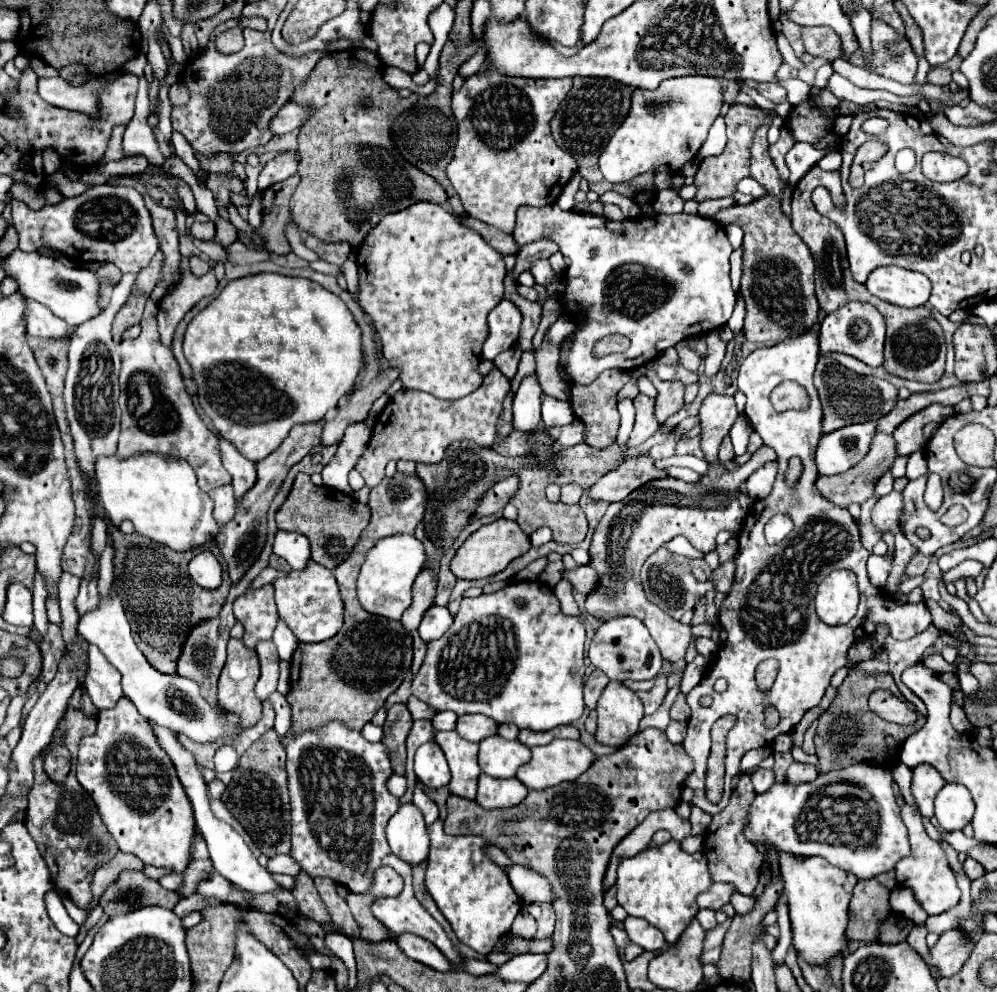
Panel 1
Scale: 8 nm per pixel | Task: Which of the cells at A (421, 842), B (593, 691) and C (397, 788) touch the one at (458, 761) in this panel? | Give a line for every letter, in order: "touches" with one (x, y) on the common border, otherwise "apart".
A: apart
B: apart
C: apart

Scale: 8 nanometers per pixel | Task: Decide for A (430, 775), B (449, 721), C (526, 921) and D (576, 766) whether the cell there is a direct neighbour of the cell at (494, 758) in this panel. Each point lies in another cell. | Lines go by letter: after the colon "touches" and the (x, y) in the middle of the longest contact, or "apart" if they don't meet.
A: apart
B: apart
C: apart
D: touches (525, 763)

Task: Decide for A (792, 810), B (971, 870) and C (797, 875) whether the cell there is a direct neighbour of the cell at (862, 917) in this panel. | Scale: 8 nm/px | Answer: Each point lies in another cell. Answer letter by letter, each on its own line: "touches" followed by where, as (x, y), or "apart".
A: touches (866, 879)
B: apart
C: touches (848, 912)

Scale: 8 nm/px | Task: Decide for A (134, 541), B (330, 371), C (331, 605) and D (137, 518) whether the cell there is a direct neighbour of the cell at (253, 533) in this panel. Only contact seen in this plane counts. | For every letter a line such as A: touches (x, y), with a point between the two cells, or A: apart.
A: touches (216, 546)
B: touches (288, 434)
C: apart
D: touches (217, 533)

